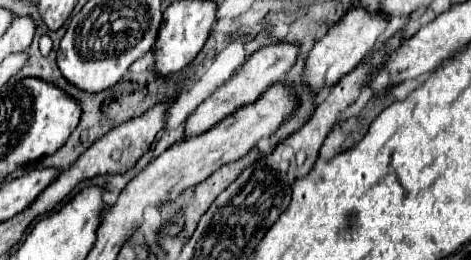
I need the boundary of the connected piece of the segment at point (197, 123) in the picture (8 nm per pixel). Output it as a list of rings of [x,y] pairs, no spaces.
[[[269,44],[259,48],[257,52],[253,52],[247,62],[233,72],[233,76],[229,80],[225,80],[219,88],[215,88],[193,112],[191,116],[185,120],[185,138],[197,136],[207,132],[209,128],[213,128],[217,122],[221,122],[223,118],[231,116],[233,112],[237,112],[241,106],[255,102],[263,92],[267,92],[267,88],[271,88],[275,82],[279,82],[285,72],[295,64],[297,60],[297,48],[295,44]]]

